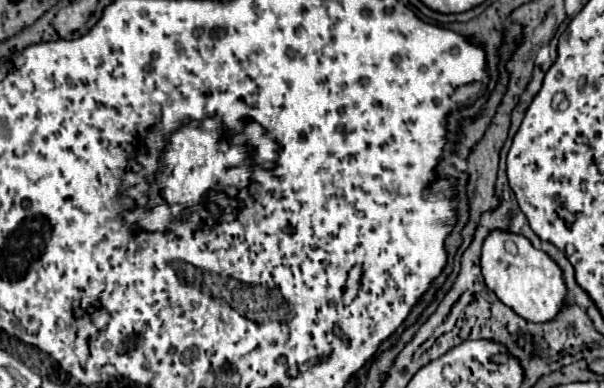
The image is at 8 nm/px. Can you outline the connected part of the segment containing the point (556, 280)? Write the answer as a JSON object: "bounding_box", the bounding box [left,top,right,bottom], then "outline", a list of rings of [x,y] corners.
{"bounding_box":[482,230,568,322],"outline":[[[494,230],[482,246],[482,276],[486,286],[518,316],[528,322],[550,322],[566,306],[568,288],[560,266],[542,250],[536,250],[528,238],[512,232]]]}

